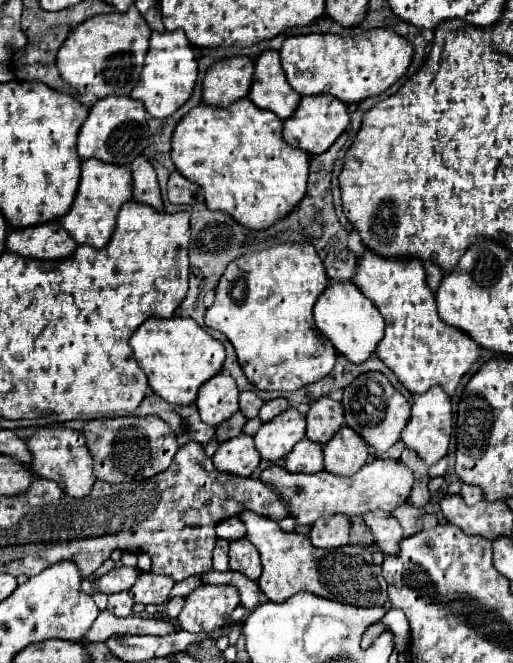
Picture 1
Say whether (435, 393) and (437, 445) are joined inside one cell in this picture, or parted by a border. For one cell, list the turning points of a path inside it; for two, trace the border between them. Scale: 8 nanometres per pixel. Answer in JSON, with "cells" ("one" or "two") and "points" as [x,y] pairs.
{"cells":"one","points":[[423,414],[436,435]]}

